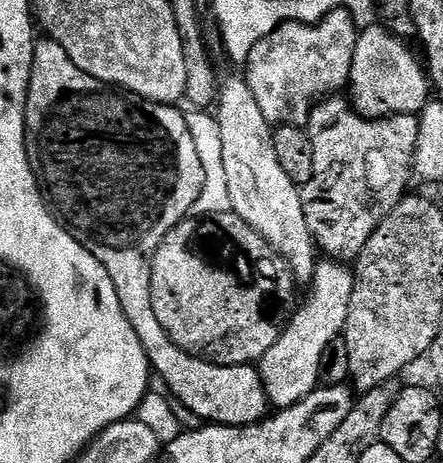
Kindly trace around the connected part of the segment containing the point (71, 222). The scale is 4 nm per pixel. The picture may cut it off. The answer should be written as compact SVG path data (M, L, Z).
M39 40L35 43L33 52L33 64L31 65L31 75L27 85L27 103L25 104L25 144L27 145L27 159L31 165L31 171L35 177L35 182L39 186L39 192L43 195L48 207L53 211L56 219L61 223L67 233L73 235L75 240L82 244L90 254L96 258L105 268L113 288L117 292L117 300L123 309L123 315L127 317L129 324L137 340L143 346L144 353L152 371L159 373L159 378L171 389L170 397L176 403L180 402L185 409L197 417L203 418L204 423L217 426L253 426L257 422L263 421L269 410L267 394L263 391L263 385L259 380L258 369L254 365L250 366L217 366L210 360L196 358L193 354L187 354L177 344L171 342L171 337L165 333L153 312L151 300L151 259L155 256L155 250L165 240L165 236L176 224L182 222L184 218L192 213L195 201L203 194L203 162L199 159L199 150L195 147L195 138L191 135L191 130L187 127L187 122L183 119L183 114L174 105L161 106L157 102L144 102L142 100L129 101L126 93L118 89L103 85L93 76L81 72L73 60L61 48L61 44L50 40Z

